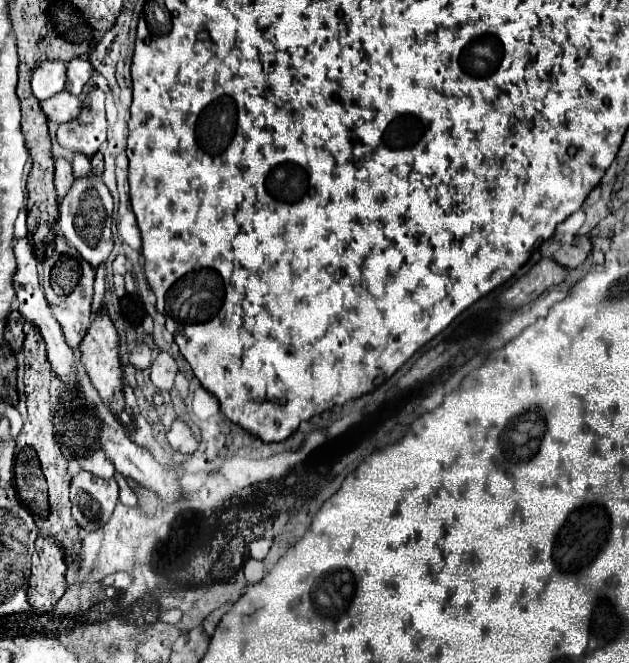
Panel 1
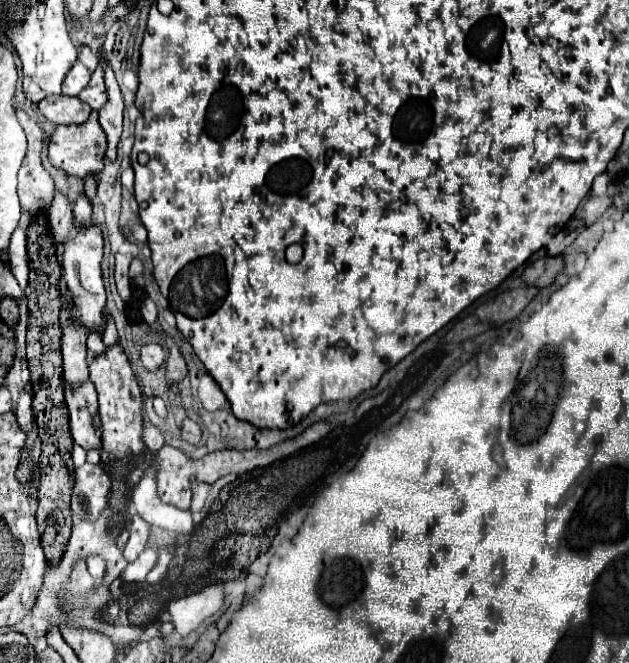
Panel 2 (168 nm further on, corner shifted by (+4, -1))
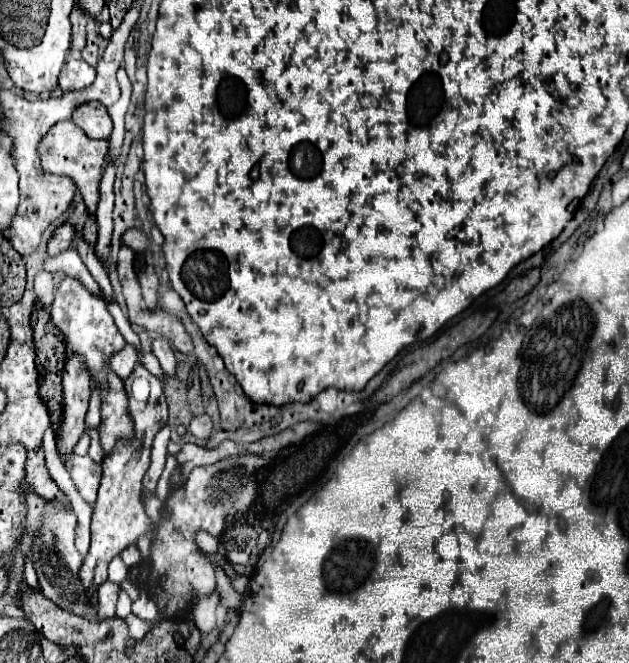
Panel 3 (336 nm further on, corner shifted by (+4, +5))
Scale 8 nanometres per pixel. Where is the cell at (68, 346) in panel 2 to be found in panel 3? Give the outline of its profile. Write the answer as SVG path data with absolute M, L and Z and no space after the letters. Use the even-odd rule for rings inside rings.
M71 356L63 368L63 414L57 430L57 452L63 462L69 460L77 440L85 432L85 414L91 396L91 378L81 364L81 356Z

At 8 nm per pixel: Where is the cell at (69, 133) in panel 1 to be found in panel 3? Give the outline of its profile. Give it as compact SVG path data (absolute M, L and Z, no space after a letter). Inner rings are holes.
M65 120L65 122L57 122L45 134L45 138L37 146L37 152L39 152L41 166L43 166L45 172L65 174L65 176L71 176L77 182L77 188L83 194L87 212L93 216L95 210L97 210L97 202L99 202L99 180L101 180L101 168L105 164L107 140L95 142L95 140L87 138L85 132L79 126L75 126L71 120Z

